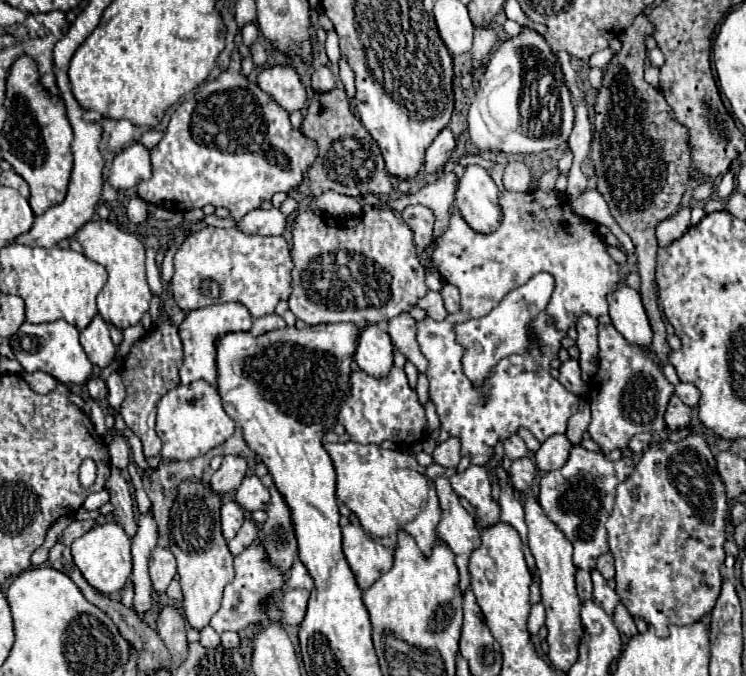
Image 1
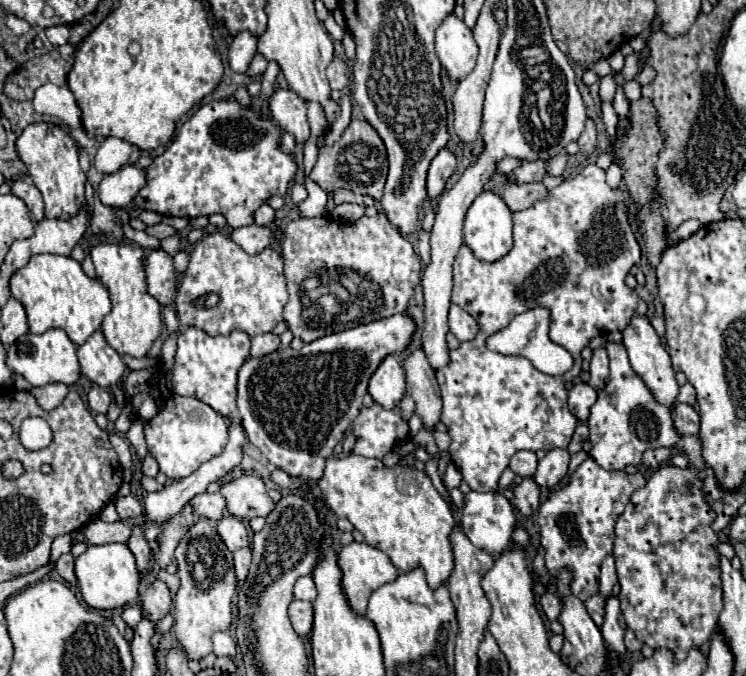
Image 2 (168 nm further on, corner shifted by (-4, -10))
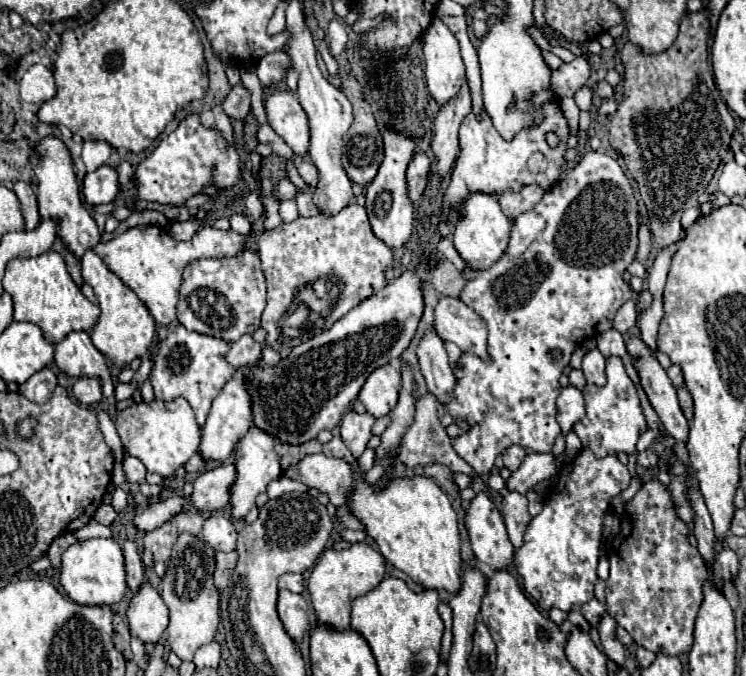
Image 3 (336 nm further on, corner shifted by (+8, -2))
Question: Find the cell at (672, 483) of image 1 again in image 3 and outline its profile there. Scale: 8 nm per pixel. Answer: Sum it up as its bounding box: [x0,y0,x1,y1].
[606,480,708,656]

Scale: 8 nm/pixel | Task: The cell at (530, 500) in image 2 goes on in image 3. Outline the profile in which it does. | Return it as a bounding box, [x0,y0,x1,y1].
[502,492,532,548]

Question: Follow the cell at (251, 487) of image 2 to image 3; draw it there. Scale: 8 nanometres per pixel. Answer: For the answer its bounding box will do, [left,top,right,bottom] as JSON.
[190,464,236,514]

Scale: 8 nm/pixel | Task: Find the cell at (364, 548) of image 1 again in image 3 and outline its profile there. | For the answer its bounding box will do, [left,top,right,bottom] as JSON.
[308,542,386,630]

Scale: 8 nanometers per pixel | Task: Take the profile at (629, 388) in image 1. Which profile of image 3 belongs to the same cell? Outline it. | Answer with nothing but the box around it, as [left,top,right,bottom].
[574,356,648,458]

